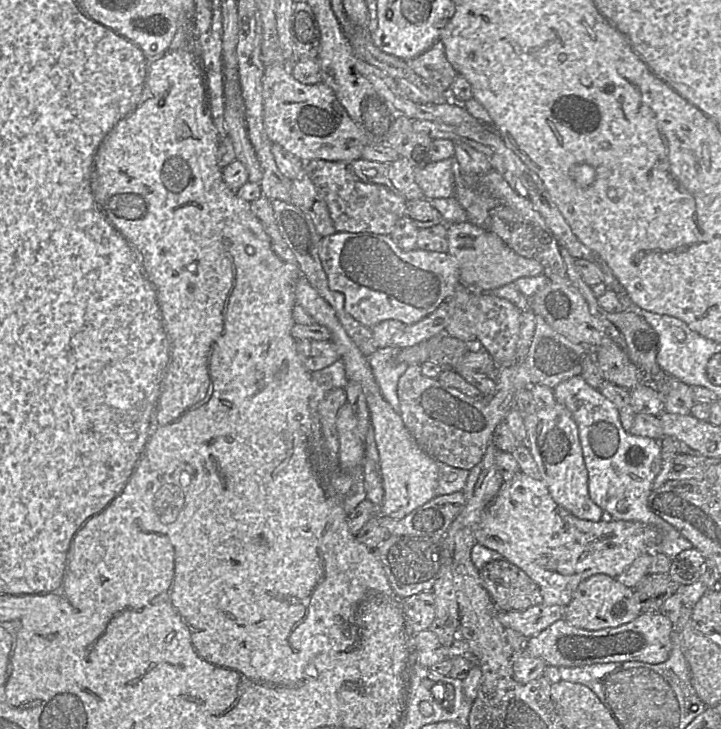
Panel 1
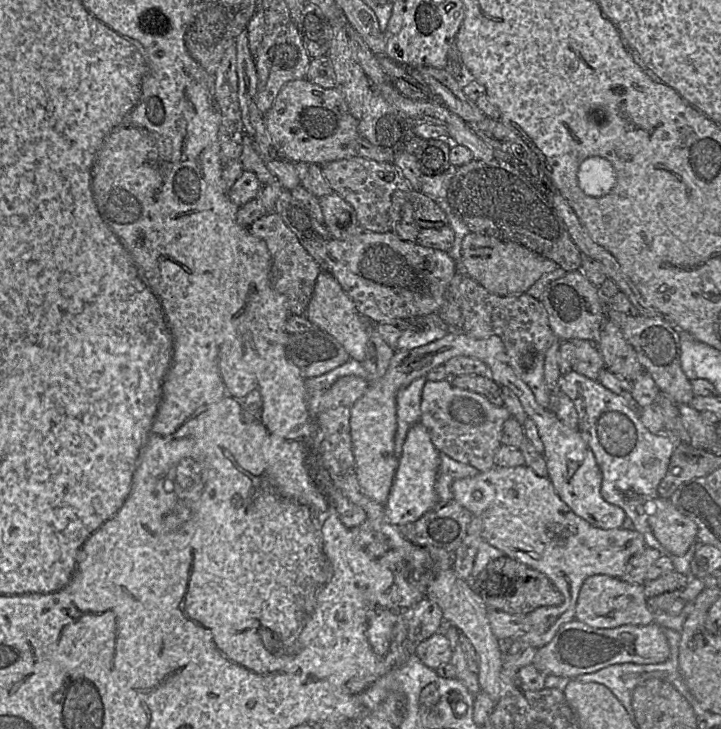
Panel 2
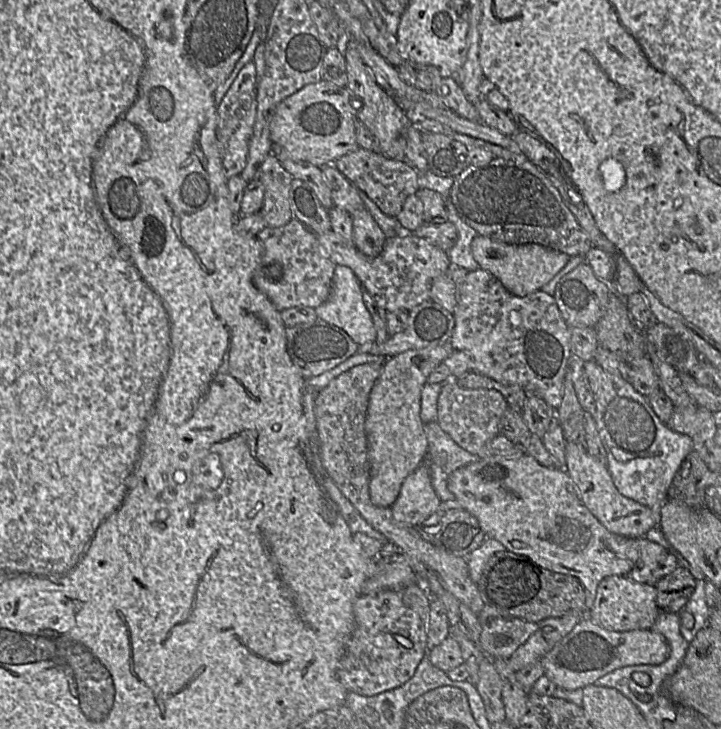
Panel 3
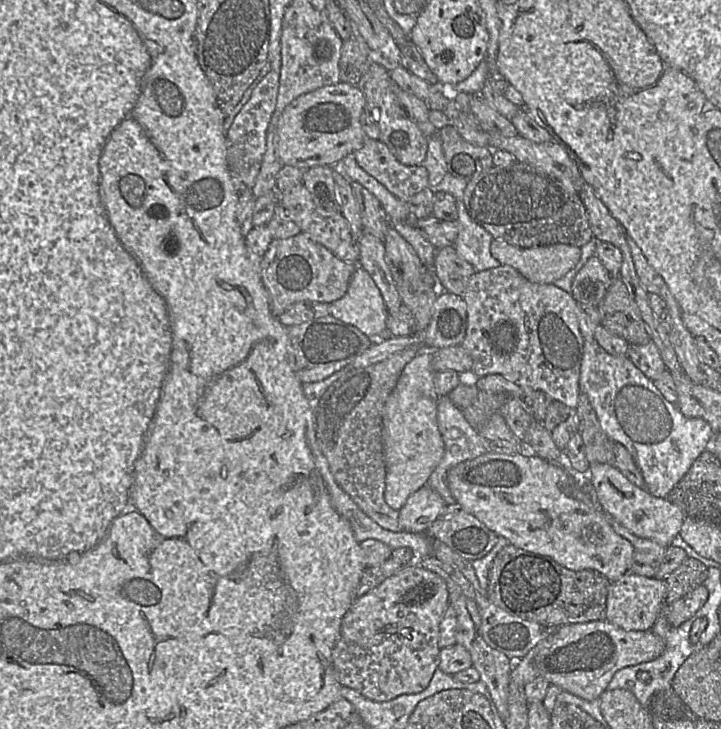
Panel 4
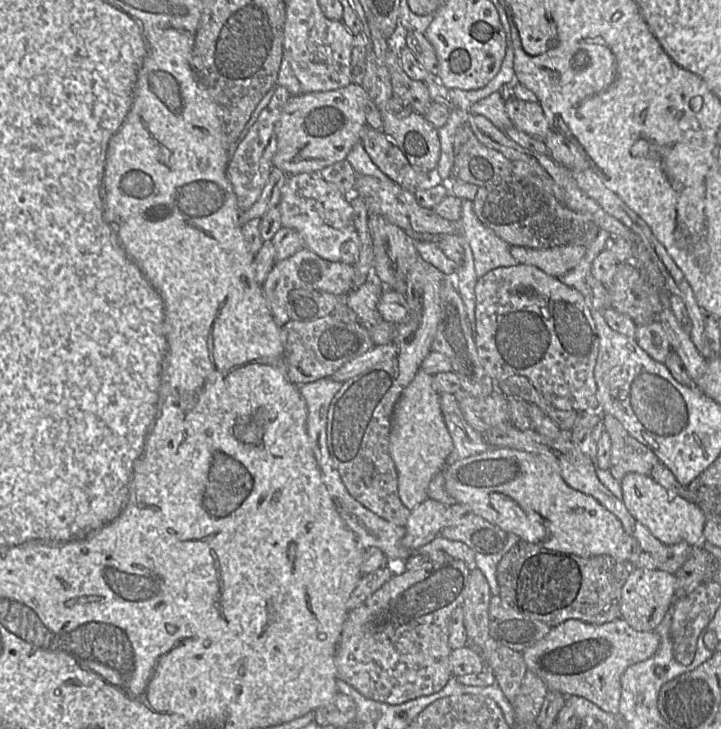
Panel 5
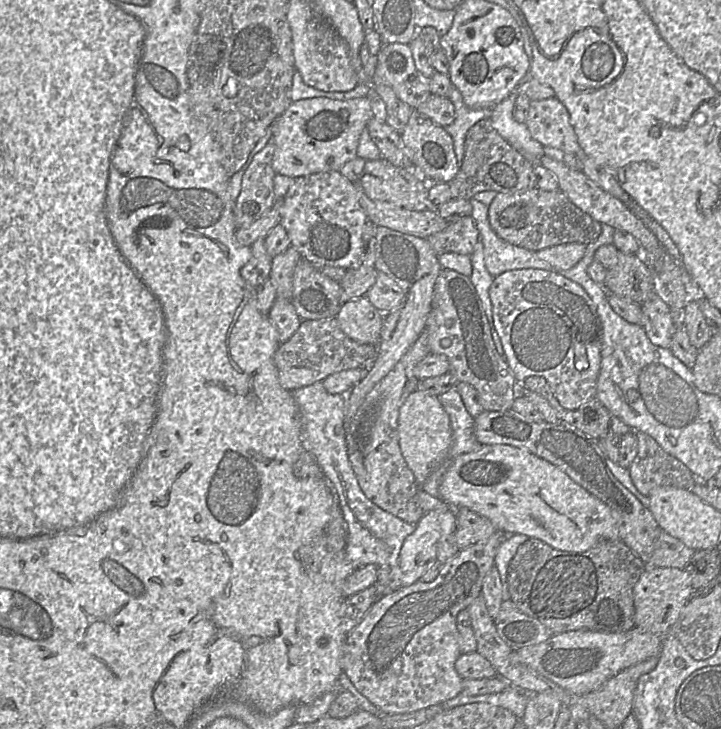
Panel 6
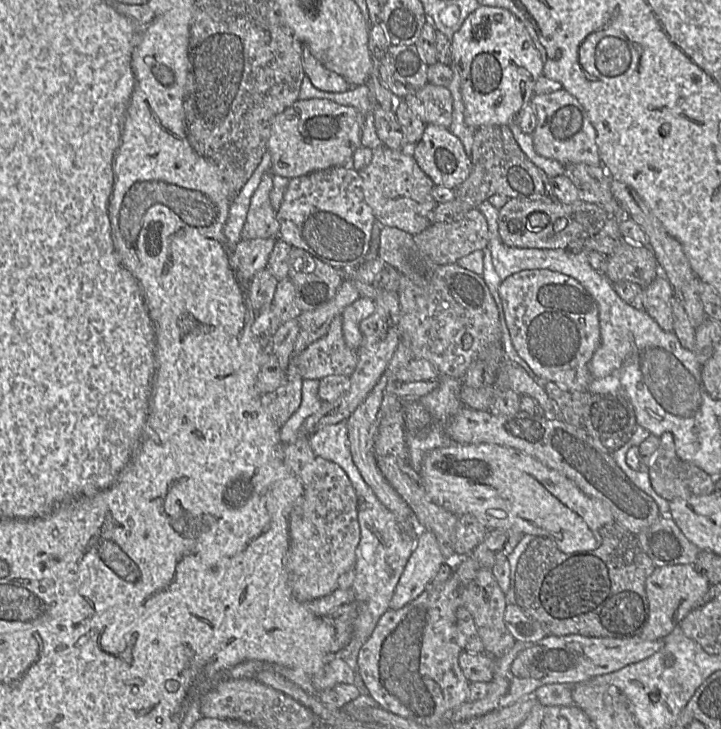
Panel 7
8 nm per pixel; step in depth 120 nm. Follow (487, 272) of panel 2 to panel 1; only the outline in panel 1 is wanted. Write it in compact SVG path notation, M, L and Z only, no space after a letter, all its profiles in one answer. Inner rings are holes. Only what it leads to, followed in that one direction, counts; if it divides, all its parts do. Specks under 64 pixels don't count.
M469 221L448 225L447 239L448 254L459 266L461 284L474 290L491 291L513 283L518 278L534 277L543 273L543 267L538 261L518 255L495 234Z

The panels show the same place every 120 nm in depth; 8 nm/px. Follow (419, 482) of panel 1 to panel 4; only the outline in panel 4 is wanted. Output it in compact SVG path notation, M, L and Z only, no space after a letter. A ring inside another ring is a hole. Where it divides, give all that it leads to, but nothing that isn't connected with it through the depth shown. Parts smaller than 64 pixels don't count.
M362 267L353 273L346 294L332 302L329 315L350 324L368 336L372 343L381 343L379 335L387 329L387 307L382 294L370 274ZM427 485L413 493L399 510L399 524L404 532L425 534L442 514L445 503Z

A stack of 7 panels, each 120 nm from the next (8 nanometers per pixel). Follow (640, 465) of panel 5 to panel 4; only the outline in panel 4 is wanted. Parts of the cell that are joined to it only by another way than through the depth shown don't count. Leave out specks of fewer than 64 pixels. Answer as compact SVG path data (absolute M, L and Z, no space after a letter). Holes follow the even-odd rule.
M580 393L576 411L576 430L591 464L612 464L614 444L602 430L596 413L584 393Z

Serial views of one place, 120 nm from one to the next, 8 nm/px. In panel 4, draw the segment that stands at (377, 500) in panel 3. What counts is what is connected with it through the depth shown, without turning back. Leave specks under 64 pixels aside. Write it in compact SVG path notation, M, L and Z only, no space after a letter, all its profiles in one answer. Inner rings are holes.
M420 352L403 369L382 411L382 441L386 463L384 498L399 511L408 498L424 487L445 453L437 425L439 396L434 388L435 371L429 352Z

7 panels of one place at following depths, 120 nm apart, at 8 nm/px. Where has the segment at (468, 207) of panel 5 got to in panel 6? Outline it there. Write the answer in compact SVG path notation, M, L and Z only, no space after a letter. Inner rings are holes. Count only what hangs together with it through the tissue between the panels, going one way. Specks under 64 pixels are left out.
M472 199L471 217L479 230L483 245L485 266L492 277L519 269L553 270L549 263L539 259L536 253L501 239L491 228L488 218L488 206Z

